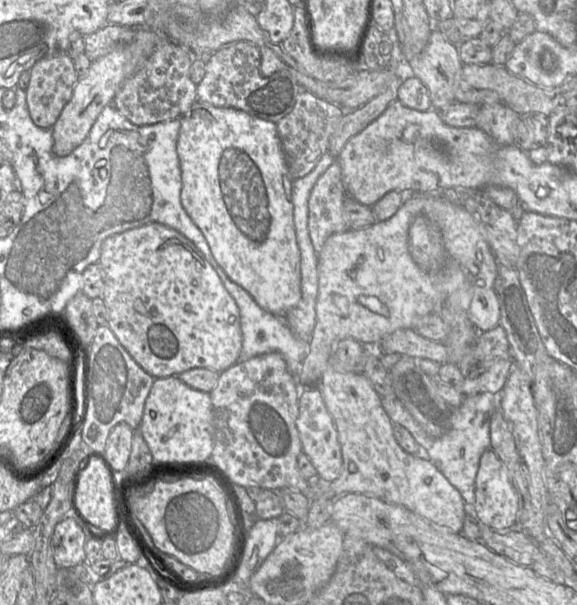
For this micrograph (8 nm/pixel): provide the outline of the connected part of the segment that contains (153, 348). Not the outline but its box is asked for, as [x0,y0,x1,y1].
[98,223,242,379]

